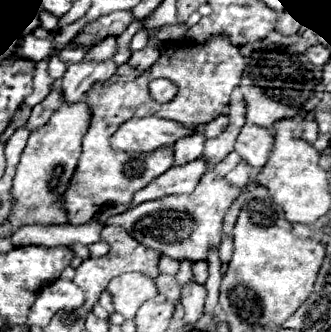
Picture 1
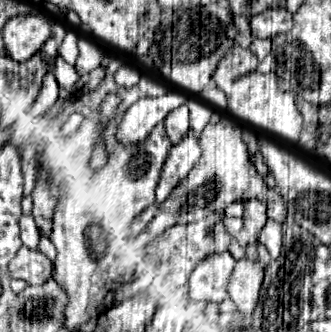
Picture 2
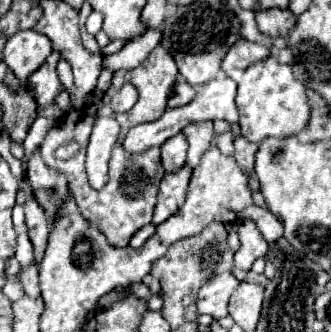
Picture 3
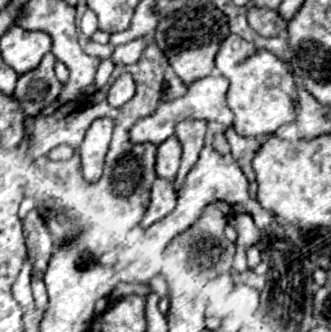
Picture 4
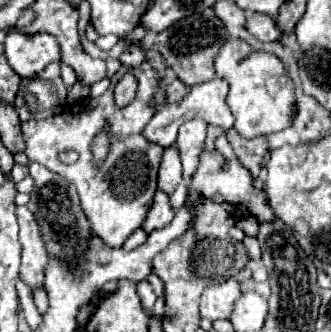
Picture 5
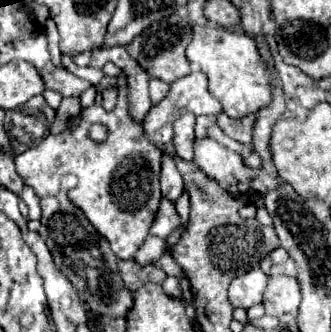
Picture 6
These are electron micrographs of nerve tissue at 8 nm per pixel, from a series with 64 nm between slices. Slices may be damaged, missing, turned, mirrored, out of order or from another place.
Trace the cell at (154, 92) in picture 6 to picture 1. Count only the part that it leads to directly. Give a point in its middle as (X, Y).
(217, 126)

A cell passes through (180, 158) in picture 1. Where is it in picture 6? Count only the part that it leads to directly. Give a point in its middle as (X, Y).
(172, 184)

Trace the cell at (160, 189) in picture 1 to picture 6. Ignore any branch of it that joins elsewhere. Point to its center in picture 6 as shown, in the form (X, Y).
(168, 220)

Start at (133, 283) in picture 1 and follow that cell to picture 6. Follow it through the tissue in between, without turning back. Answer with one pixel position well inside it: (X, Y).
(247, 290)

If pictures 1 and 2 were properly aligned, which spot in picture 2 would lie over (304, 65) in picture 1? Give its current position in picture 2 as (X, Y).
(207, 11)

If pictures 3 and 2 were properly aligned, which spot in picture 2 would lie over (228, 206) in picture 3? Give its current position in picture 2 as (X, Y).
(231, 184)

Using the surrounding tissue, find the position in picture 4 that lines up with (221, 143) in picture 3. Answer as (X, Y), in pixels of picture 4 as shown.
(217, 140)

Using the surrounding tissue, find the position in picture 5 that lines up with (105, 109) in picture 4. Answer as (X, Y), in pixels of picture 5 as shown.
(109, 112)

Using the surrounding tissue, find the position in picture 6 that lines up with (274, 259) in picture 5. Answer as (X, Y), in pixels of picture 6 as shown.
(292, 233)

